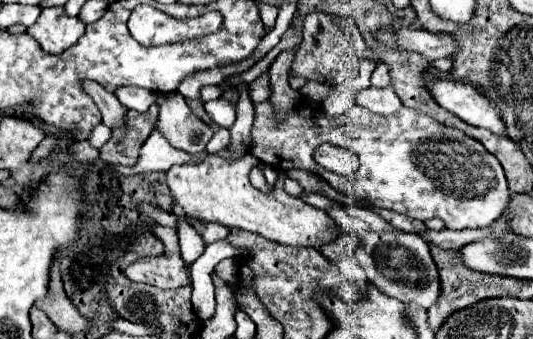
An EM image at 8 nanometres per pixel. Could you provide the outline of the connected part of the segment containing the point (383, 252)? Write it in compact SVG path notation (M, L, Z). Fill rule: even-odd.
M333 206L327 214L335 220L335 224L343 232L351 232L359 238L355 256L363 266L367 280L375 284L383 294L397 298L405 304L411 302L419 304L425 310L429 310L439 300L441 294L439 272L431 258L429 244L421 236L397 230L373 210L359 208L359 206Z

